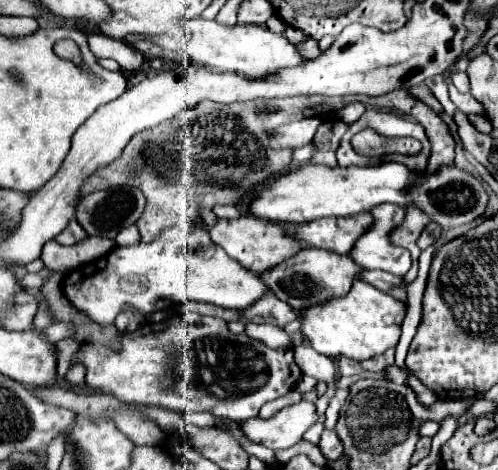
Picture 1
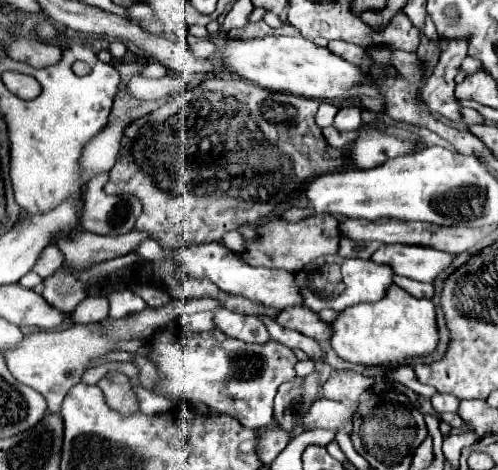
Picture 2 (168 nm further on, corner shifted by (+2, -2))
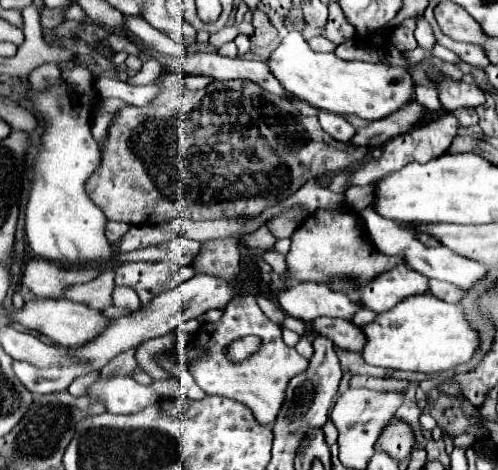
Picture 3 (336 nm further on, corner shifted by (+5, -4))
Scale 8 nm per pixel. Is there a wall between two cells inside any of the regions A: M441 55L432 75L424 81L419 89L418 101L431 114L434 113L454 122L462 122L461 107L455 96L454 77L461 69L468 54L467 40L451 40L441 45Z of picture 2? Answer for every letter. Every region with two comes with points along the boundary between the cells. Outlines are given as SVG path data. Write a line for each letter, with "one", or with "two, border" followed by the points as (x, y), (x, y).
A: one

